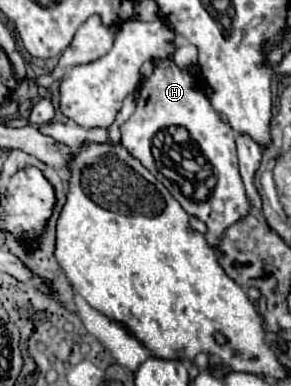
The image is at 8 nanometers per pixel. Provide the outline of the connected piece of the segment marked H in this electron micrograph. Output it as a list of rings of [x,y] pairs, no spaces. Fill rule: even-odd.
[[[160,60],[156,62],[156,70],[150,78],[146,78],[138,90],[138,108],[136,112],[120,126],[120,142],[126,146],[126,150],[138,158],[156,178],[162,182],[170,194],[182,204],[182,208],[190,214],[202,220],[208,226],[208,244],[212,248],[218,248],[218,238],[222,238],[222,230],[226,226],[234,226],[238,218],[244,218],[250,214],[246,190],[242,184],[242,178],[238,174],[238,158],[236,158],[236,132],[228,126],[226,120],[212,108],[208,96],[202,90],[202,84],[196,80],[192,72],[180,70],[172,60]],[[170,126],[186,128],[190,140],[200,148],[202,158],[210,164],[214,178],[164,178],[164,174],[156,168],[154,156],[152,156],[152,138]],[[184,180],[194,188],[208,186],[206,200],[194,200],[184,190]],[[212,202],[222,202],[222,208],[216,212]]]

